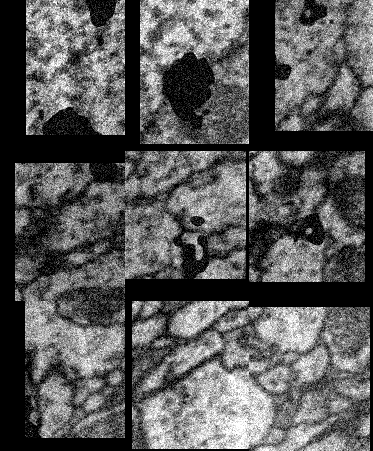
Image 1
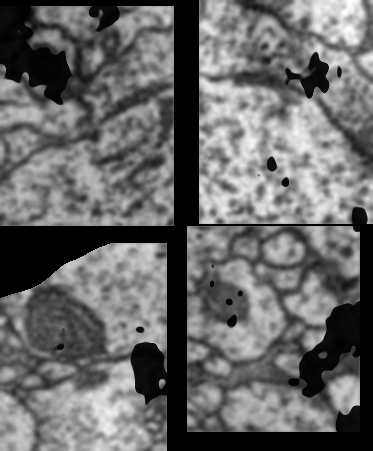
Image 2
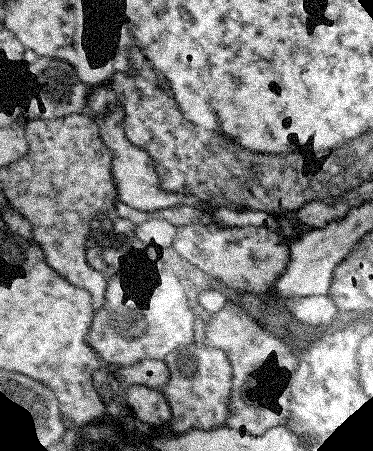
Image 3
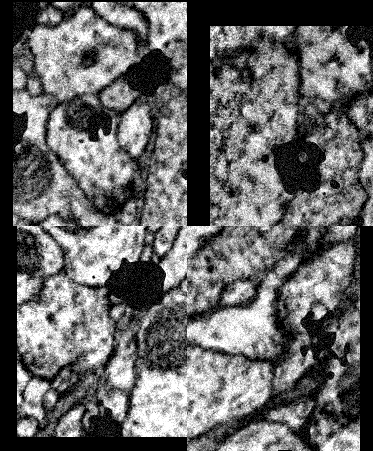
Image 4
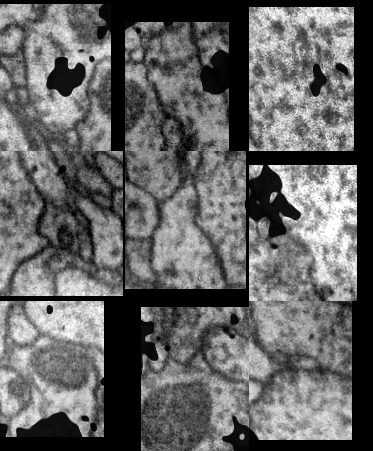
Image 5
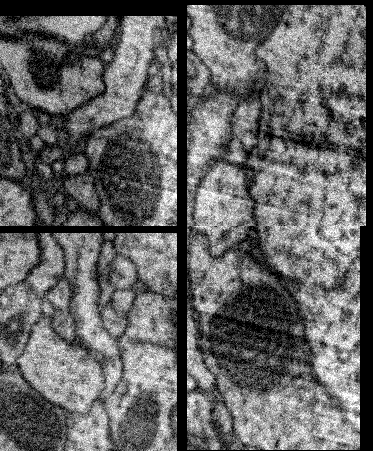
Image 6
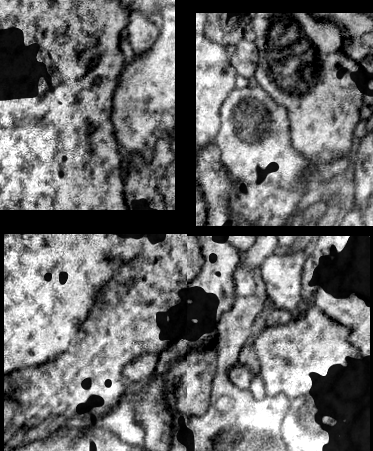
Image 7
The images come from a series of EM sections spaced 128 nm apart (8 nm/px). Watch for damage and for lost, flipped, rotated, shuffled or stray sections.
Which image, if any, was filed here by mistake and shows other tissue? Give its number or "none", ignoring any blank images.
none

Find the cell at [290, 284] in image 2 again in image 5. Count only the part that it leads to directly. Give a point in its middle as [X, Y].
[23, 332]

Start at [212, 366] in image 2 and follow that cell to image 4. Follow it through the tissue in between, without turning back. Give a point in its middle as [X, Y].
[50, 16]

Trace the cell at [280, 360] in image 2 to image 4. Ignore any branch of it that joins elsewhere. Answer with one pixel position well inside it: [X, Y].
[17, 79]

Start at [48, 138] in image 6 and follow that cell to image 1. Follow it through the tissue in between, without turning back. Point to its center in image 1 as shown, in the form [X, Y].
[84, 386]

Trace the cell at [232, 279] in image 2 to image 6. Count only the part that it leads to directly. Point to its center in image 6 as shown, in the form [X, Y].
[65, 374]

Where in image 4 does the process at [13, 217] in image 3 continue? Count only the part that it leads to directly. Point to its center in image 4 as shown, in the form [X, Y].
[120, 371]

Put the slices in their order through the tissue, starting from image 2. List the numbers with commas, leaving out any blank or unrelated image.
2, 3, 4, 7, 5, 1, 6

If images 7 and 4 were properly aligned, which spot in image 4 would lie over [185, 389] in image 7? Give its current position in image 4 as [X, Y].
[298, 309]

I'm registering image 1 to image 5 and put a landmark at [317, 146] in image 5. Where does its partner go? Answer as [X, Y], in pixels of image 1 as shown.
[103, 76]

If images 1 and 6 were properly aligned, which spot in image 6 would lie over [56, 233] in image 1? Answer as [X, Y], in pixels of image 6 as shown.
[221, 152]

